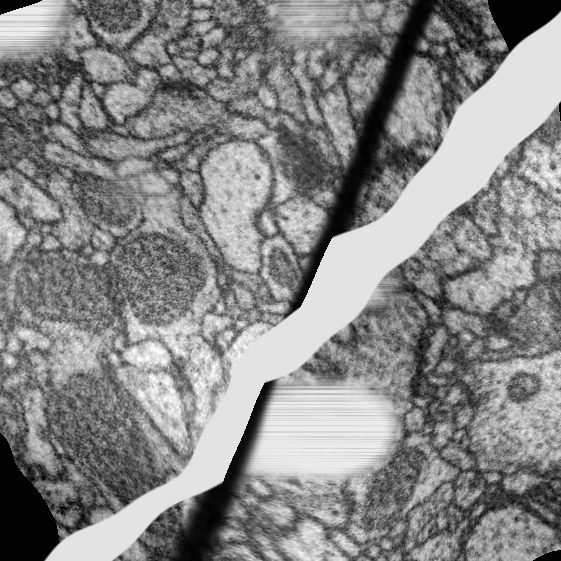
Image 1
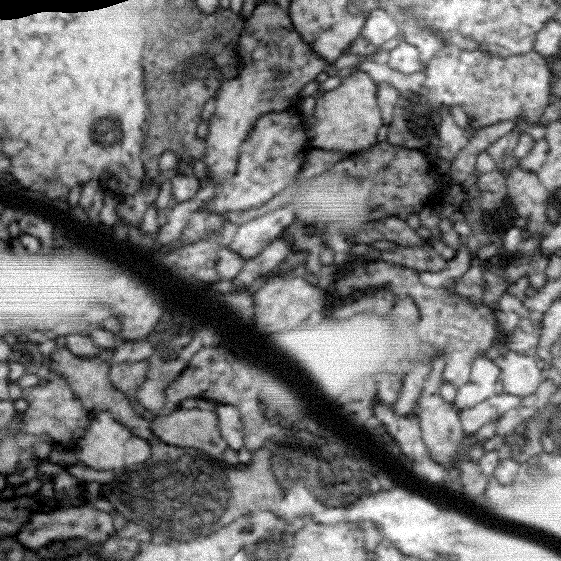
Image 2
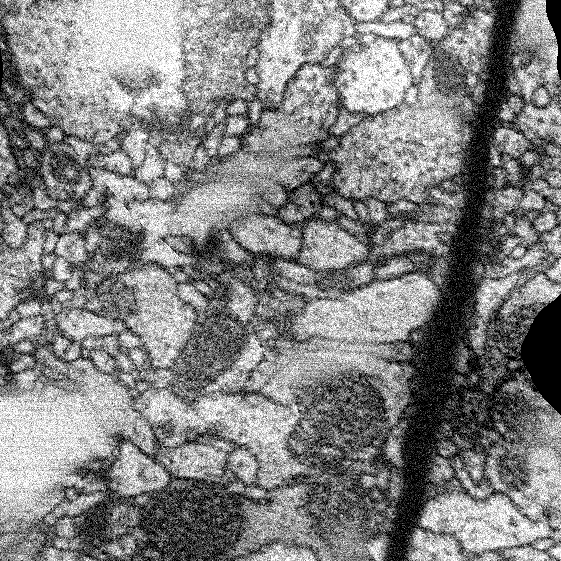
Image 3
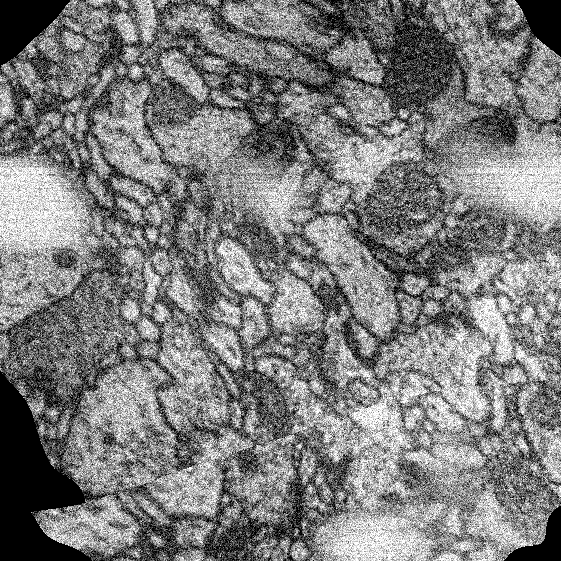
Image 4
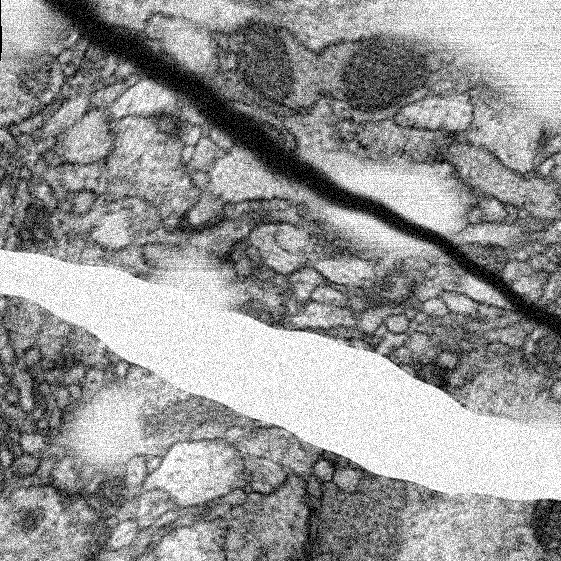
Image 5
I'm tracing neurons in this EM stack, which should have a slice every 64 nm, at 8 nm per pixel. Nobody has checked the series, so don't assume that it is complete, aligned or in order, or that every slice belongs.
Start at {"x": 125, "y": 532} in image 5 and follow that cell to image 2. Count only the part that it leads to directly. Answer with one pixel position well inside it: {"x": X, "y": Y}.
{"x": 405, "y": 57}

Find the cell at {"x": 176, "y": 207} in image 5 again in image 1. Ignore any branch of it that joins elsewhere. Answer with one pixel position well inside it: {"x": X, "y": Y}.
{"x": 186, "y": 106}

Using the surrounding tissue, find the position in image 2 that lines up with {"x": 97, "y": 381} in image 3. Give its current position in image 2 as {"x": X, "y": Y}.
{"x": 73, "y": 362}

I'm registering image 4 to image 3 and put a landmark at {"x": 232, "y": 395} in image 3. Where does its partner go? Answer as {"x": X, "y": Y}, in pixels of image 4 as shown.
{"x": 320, "y": 157}

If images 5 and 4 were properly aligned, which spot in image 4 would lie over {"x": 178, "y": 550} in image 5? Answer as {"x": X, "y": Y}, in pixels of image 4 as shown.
{"x": 113, "y": 530}

